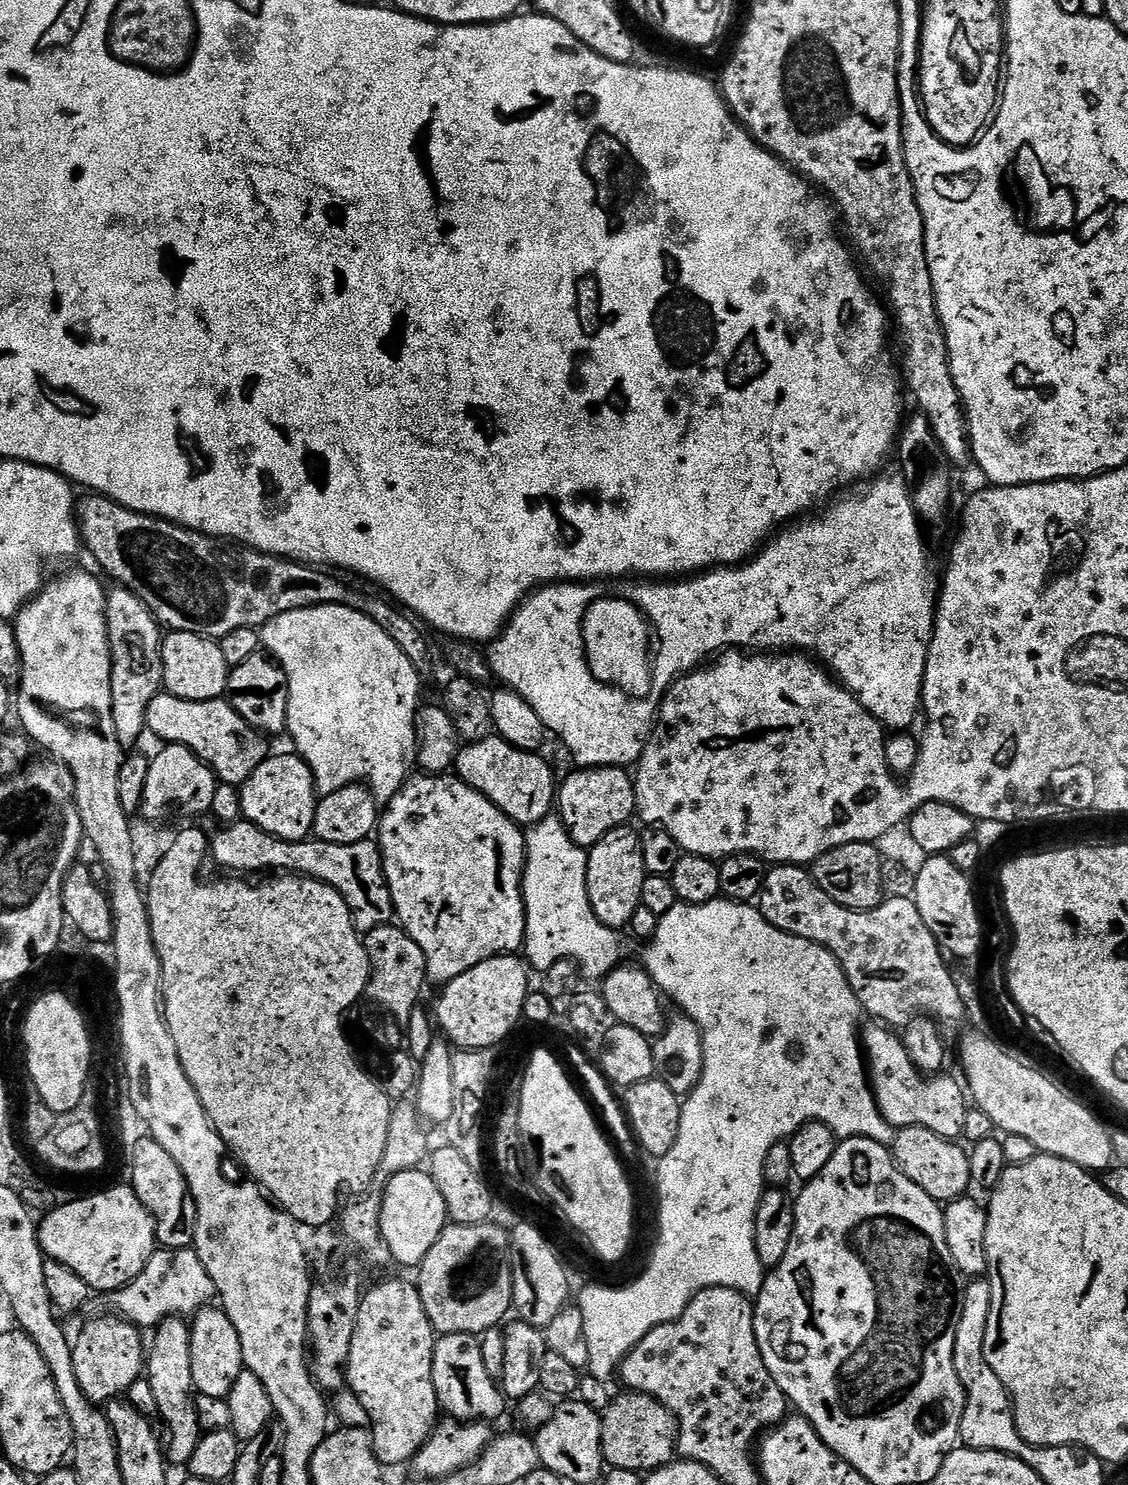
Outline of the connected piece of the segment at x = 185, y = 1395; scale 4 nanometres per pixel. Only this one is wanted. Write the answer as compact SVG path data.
M171 1316L168 1320L162 1320L154 1328L156 1337L150 1340L150 1347L146 1352L146 1379L153 1390L157 1403L159 1419L168 1423L168 1440L166 1436L166 1460L169 1465L187 1465L191 1455L194 1454L202 1437L199 1422L196 1419L196 1402L194 1399L194 1385L192 1383L192 1330L187 1319L179 1316Z

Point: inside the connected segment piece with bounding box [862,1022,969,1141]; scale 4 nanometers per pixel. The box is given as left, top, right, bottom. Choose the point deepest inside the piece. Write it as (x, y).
(906, 1097)

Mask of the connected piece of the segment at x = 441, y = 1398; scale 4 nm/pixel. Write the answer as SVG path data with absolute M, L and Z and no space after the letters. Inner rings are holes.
M450 1334L440 1336L436 1341L432 1377L434 1390L441 1409L451 1419L465 1422L493 1422L504 1412L505 1393L501 1385L488 1373L484 1361L484 1348L479 1339L470 1334Z

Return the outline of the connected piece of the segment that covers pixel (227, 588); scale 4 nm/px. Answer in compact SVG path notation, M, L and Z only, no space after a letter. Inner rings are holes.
M92 494L89 497L88 504L81 503L78 508L78 527L83 547L89 548L93 558L104 567L105 577L108 575L110 579L116 580L112 582L132 591L142 600L159 625L169 624L167 627L173 632L219 638L230 634L230 630L239 628L259 630L278 614L286 614L290 610L337 604L358 610L366 614L366 618L378 622L378 626L382 626L382 630L386 630L386 634L390 634L390 638L394 638L394 642L402 646L402 654L410 658L421 677L428 678L431 674L432 648L424 637L425 629L391 599L383 595L371 596L368 592L359 592L334 577L337 575L329 574L319 567L302 564L298 560L287 560L281 556L268 556L247 546L237 547L235 543L206 536L202 532L191 532L188 528L181 528L179 524L170 523L169 520L160 520L157 516L147 516L115 504L107 496Z

